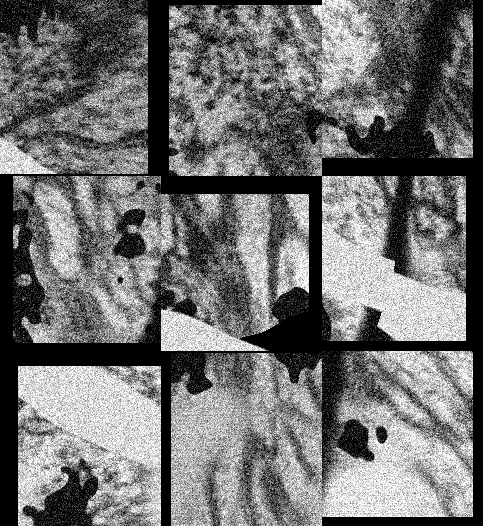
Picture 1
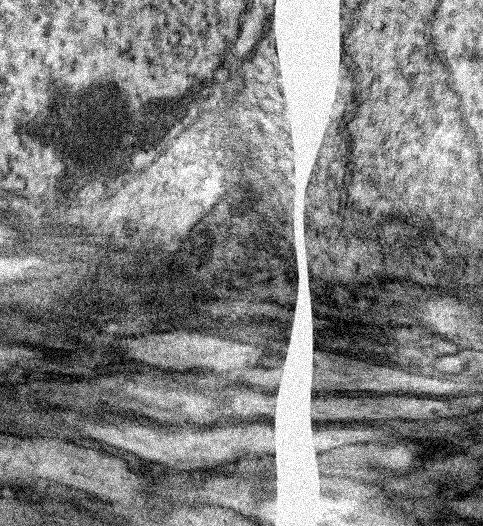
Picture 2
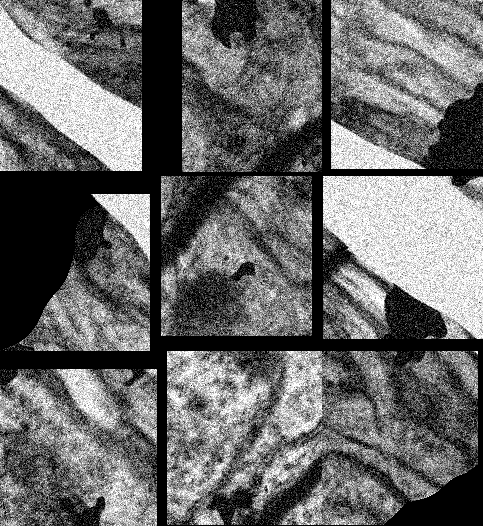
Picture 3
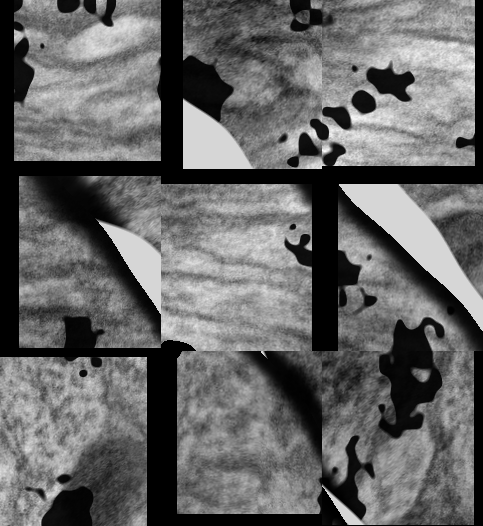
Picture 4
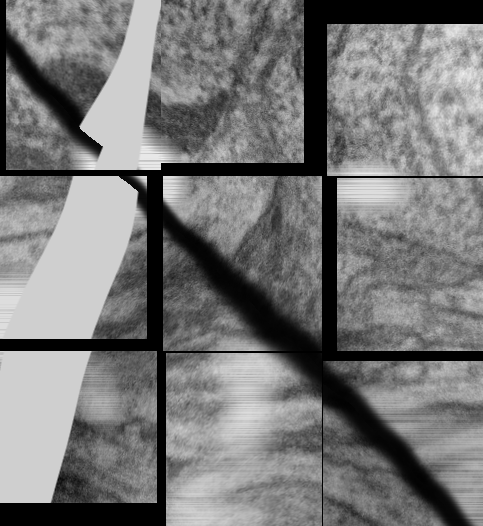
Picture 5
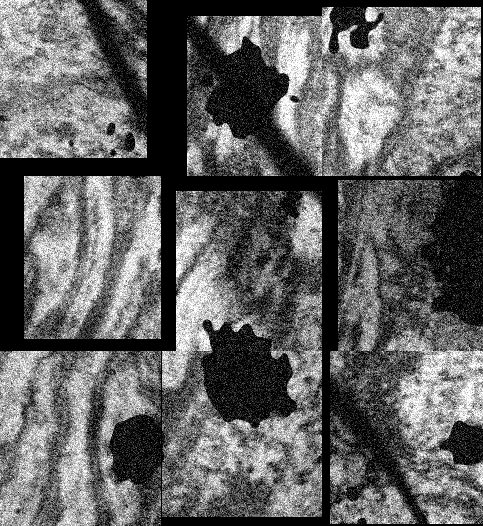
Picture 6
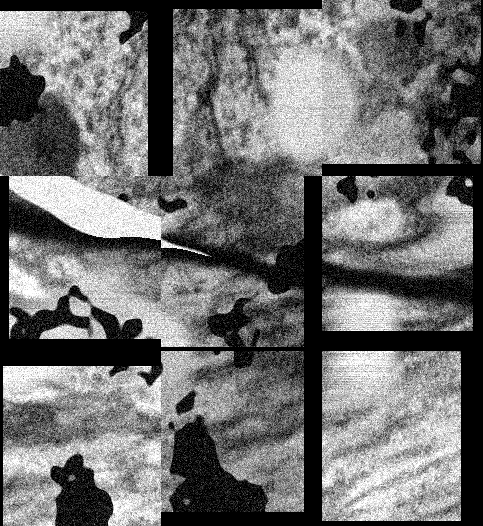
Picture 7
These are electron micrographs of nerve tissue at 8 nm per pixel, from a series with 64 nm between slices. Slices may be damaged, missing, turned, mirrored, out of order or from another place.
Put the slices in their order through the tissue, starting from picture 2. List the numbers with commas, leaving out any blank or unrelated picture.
2, 5, 6, 1, 3, 4, 7

